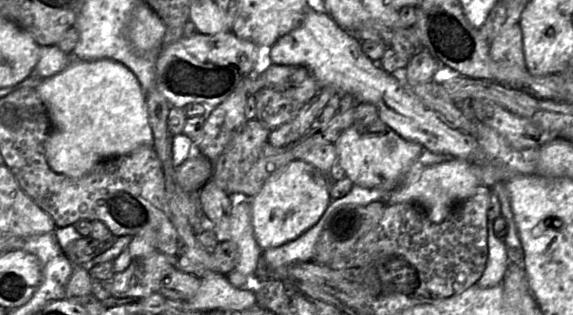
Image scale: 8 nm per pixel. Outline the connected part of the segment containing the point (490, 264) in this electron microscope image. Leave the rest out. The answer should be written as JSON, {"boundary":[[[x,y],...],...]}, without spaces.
{"boundary":[[[488,220],[488,258],[482,276],[476,283],[480,288],[491,288],[501,284],[509,265],[504,240],[495,235],[493,224],[494,221]]]}

